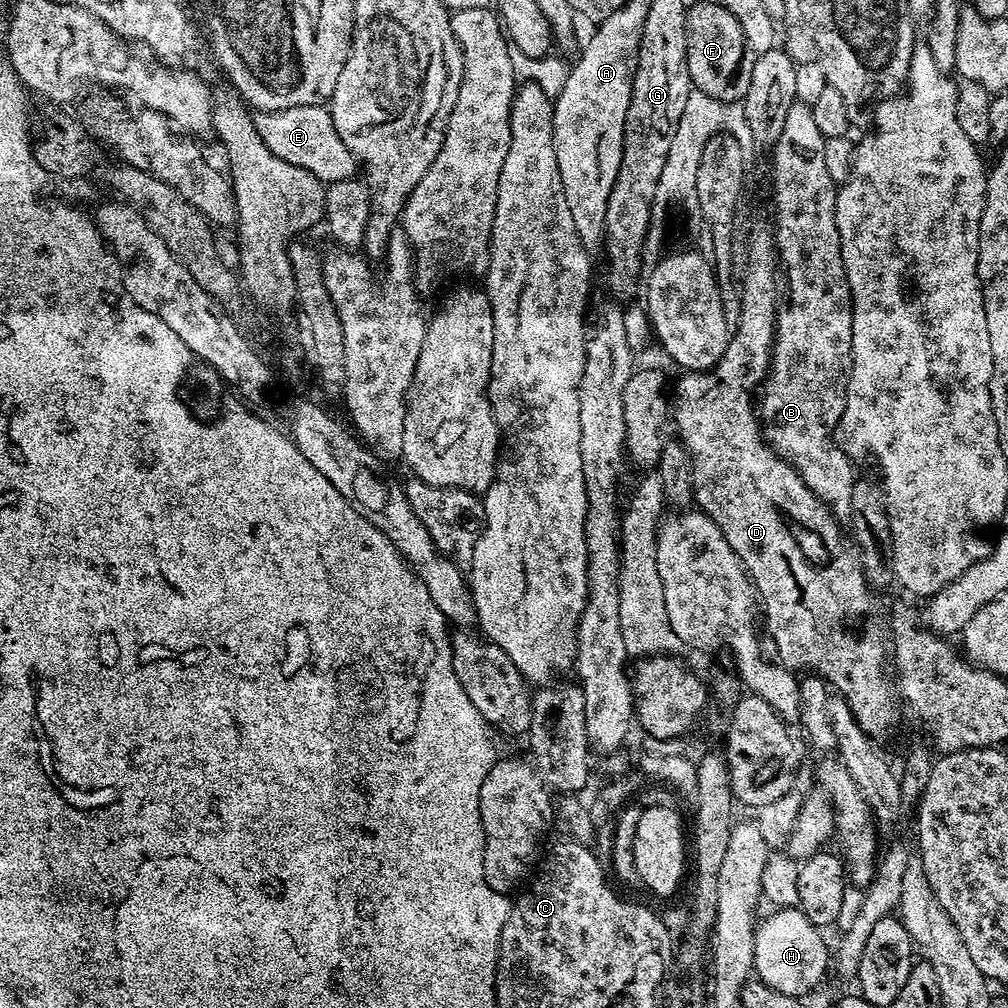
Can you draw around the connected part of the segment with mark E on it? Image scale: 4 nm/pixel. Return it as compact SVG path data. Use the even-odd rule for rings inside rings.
M324 104L310 106L290 106L290 110L277 112L256 112L256 132L262 142L274 154L290 166L314 174L322 182L350 180L357 175L358 161L356 155L338 138L334 130L332 113Z

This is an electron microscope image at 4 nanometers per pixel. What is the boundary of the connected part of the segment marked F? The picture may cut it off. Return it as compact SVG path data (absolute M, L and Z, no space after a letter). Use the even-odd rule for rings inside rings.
M720 2L689 3L687 10L686 66L693 89L702 94L710 94L710 98L718 98L722 102L734 104L743 101L746 86L750 86L750 74L742 69L749 59L750 49L742 34L742 26L738 26L738 18L734 18L734 14L730 14L730 10L726 10Z

